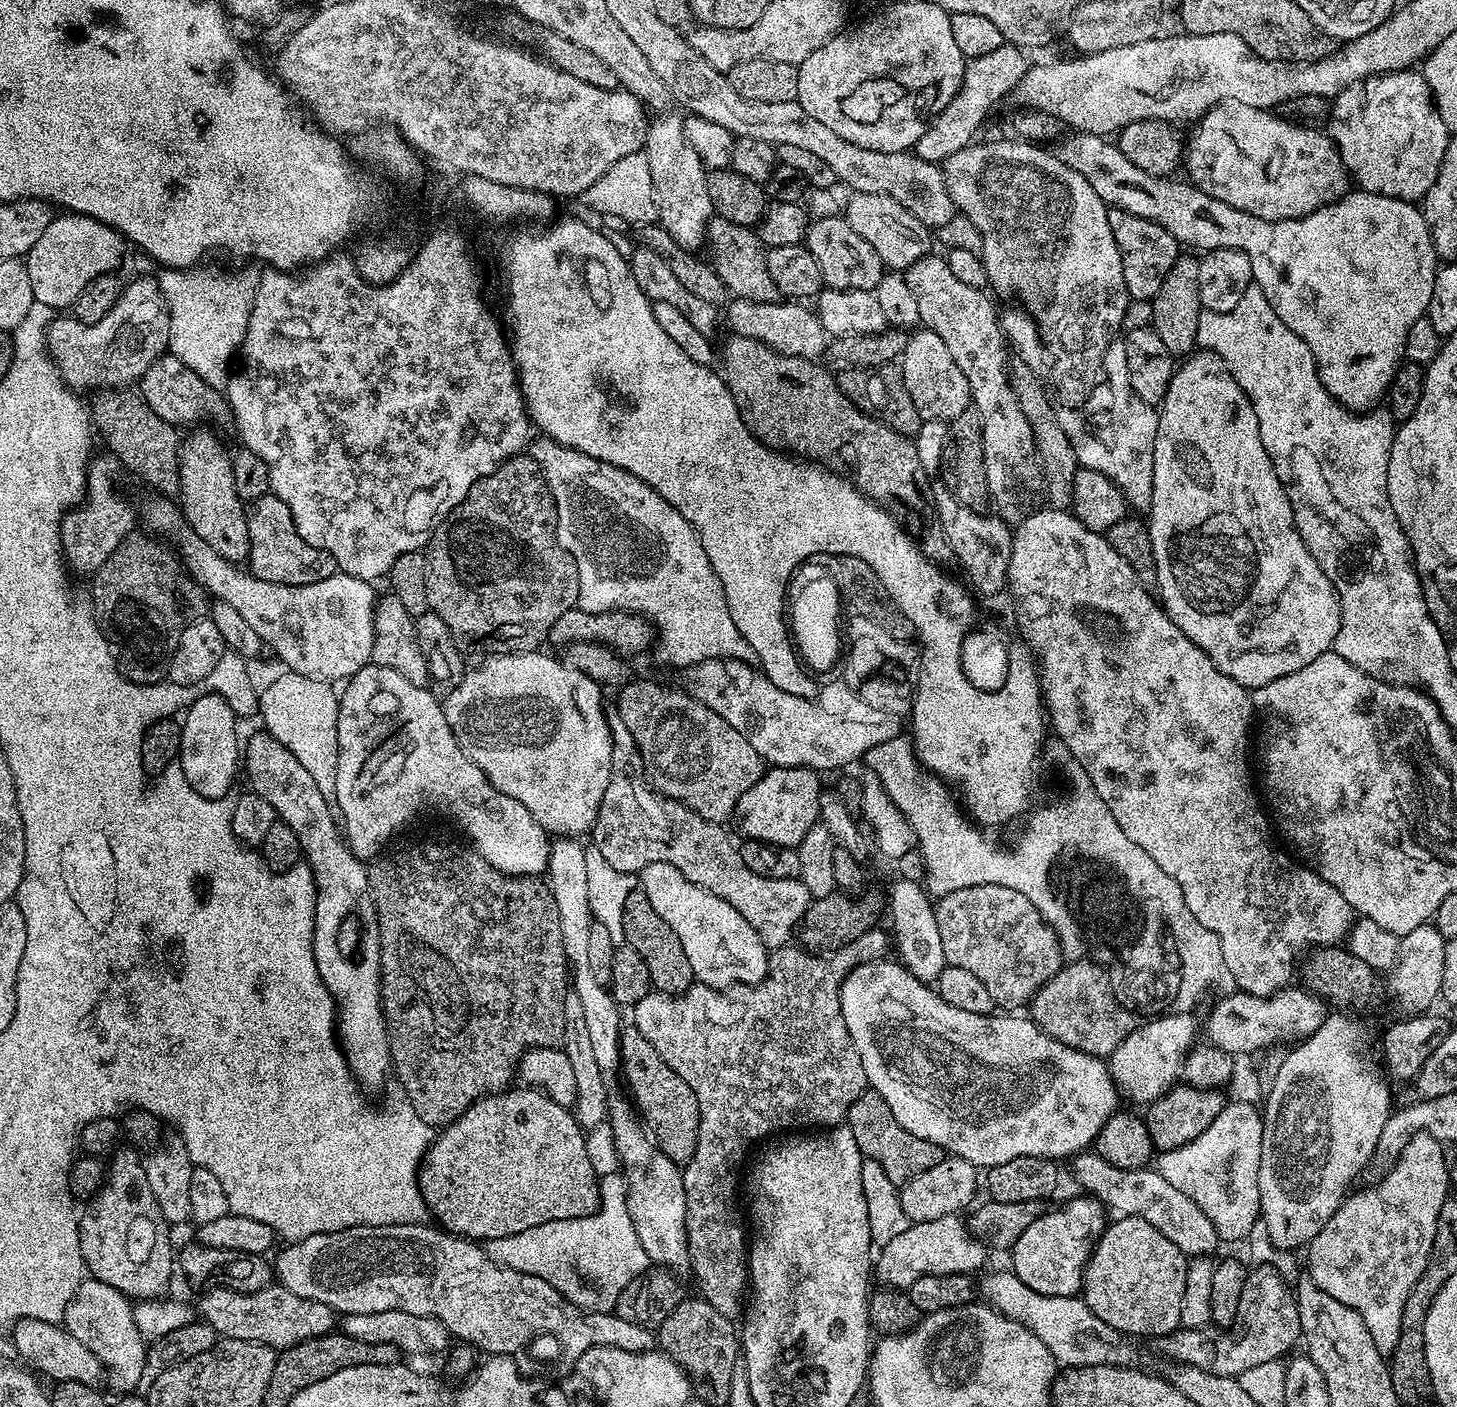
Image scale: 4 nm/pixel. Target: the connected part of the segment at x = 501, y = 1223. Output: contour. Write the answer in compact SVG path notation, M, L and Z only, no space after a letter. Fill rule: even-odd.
M512 1086L503 1092L489 1094L483 1096L481 1100L474 1101L453 1124L449 1124L433 1139L432 1145L428 1147L428 1152L424 1155L424 1160L420 1164L419 1178L422 1198L428 1204L429 1213L440 1219L438 1221L439 1227L443 1231L451 1232L453 1236L459 1236L473 1242L487 1242L513 1236L522 1230L542 1226L546 1222L569 1220L579 1216L592 1216L600 1209L601 1177L597 1176L593 1166L590 1166L589 1155L586 1152L586 1132L576 1120L573 1109L558 1106L558 1102L554 1102L554 1098L550 1098L538 1088L531 1086L516 1087Z

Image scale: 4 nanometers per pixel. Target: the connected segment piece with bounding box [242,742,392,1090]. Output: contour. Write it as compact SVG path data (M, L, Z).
M248 744L242 748L242 768L248 771L251 791L257 792L270 806L274 806L279 823L290 826L300 843L303 859L312 870L316 883L316 913L312 931L312 949L318 974L338 1009L338 1040L348 1060L348 1069L361 1089L380 1088L392 1072L392 1055L388 1045L388 1031L384 1028L384 1011L380 1005L380 931L372 895L368 889L368 869L348 849L342 839L337 817L329 797L315 784L306 767L282 744Z

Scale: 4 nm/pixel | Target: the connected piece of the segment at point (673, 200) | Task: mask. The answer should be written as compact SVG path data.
M660 112L648 122L648 133L642 151L650 162L650 178L654 186L655 219L669 232L674 242L689 250L703 249L706 244L706 225L714 213L706 169L694 146L684 133L683 119L672 112Z

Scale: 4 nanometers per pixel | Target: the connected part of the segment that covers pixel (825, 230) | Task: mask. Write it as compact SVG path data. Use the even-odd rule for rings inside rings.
M843 215L813 219L808 226L806 247L810 254L814 254L818 268L822 270L824 283L829 288L870 292L876 289L878 282L884 277L886 269L874 246L870 246L870 242L862 238L862 234L856 233Z

